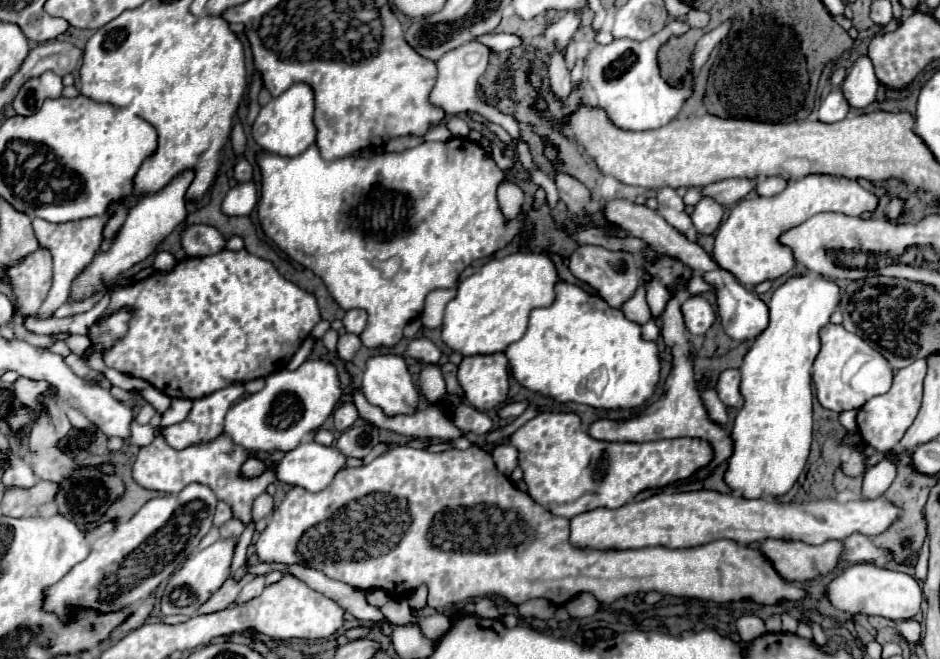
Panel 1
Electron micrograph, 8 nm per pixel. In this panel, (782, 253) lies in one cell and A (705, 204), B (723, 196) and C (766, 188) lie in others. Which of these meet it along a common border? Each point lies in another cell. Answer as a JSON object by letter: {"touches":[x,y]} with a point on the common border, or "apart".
{"A":{"touches":[721,222]},"B":{"touches":[737,202]},"C":{"touches":[773,195]}}

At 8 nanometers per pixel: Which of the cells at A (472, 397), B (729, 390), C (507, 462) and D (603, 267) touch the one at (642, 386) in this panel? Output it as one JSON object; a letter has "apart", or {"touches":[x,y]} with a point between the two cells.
{"A":{"touches":[508,361]},"B":"apart","C":"apart","D":{"touches":[608,303]}}

